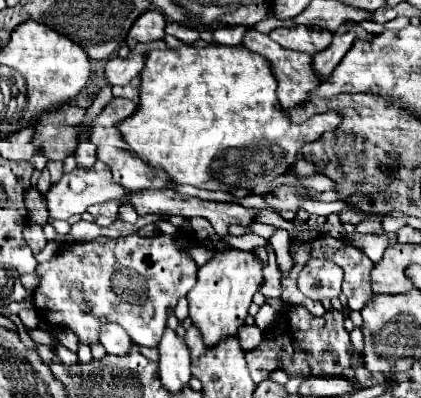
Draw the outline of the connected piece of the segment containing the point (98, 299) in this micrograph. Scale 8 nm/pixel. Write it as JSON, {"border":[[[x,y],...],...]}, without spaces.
{"border":[[[156,233],[152,237],[96,237],[94,241],[88,241],[84,245],[70,245],[68,249],[64,247],[58,259],[50,259],[38,265],[40,285],[32,295],[34,307],[46,323],[50,323],[52,327],[72,329],[78,335],[78,339],[86,345],[98,343],[98,327],[102,323],[118,323],[124,331],[128,331],[132,343],[142,347],[156,347],[166,329],[168,313],[172,311],[176,301],[182,299],[188,293],[188,289],[192,289],[196,283],[198,265],[188,253],[190,241],[190,235],[172,237],[166,233]]]}

